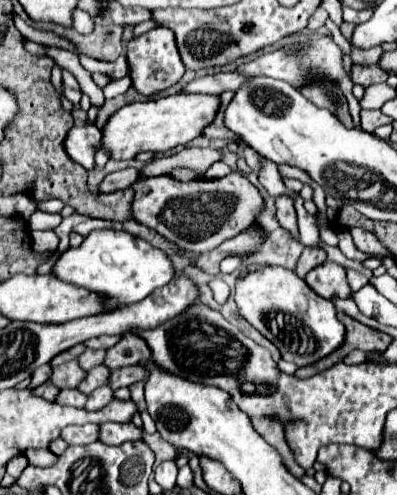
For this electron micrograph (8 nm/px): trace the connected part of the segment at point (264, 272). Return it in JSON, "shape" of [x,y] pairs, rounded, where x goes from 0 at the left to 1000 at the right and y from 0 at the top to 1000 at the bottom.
{"shape":[[[695,535],[640,539],[594,568],[589,604],[605,636],[705,705],[715,729],[746,733],[751,741],[826,721],[866,693],[872,661],[851,648],[841,612],[796,596],[736,543]]]}

